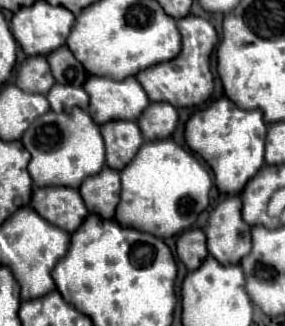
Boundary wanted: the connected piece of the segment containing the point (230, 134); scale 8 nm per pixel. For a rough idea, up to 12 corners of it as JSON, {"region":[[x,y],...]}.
{"region":[[226,96],[194,112],[188,146],[216,188],[240,194],[264,166],[266,124]]}

